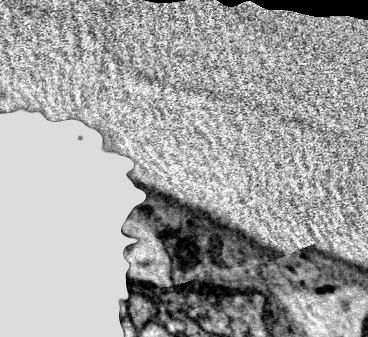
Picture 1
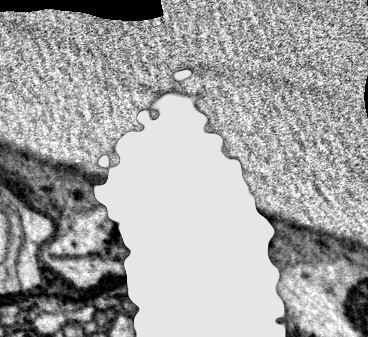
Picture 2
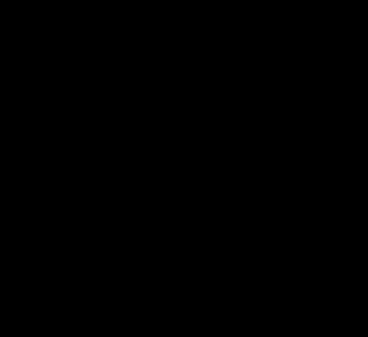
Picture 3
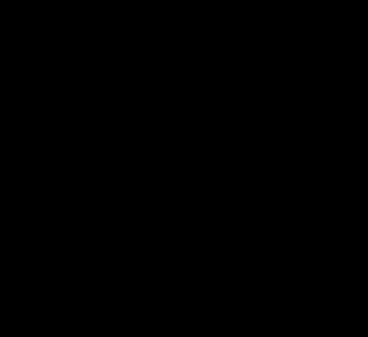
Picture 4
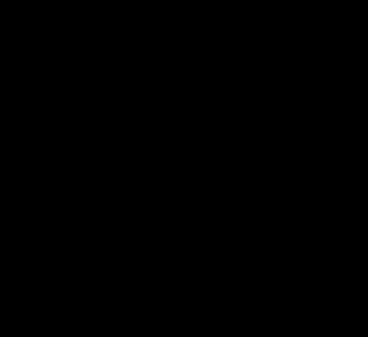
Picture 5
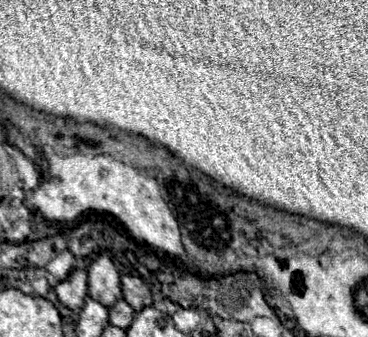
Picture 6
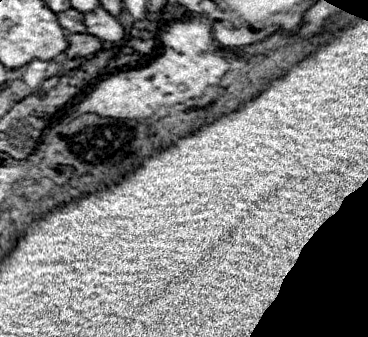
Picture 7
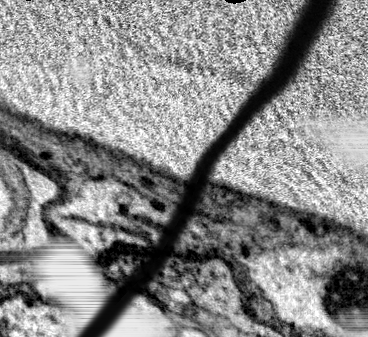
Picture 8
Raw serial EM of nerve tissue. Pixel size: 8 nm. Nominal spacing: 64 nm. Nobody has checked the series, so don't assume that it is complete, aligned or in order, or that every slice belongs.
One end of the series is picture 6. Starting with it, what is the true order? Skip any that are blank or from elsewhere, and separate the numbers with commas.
6, 7, 1, 8, 2

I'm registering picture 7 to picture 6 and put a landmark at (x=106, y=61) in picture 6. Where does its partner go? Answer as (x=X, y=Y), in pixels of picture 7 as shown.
(x=282, y=150)

